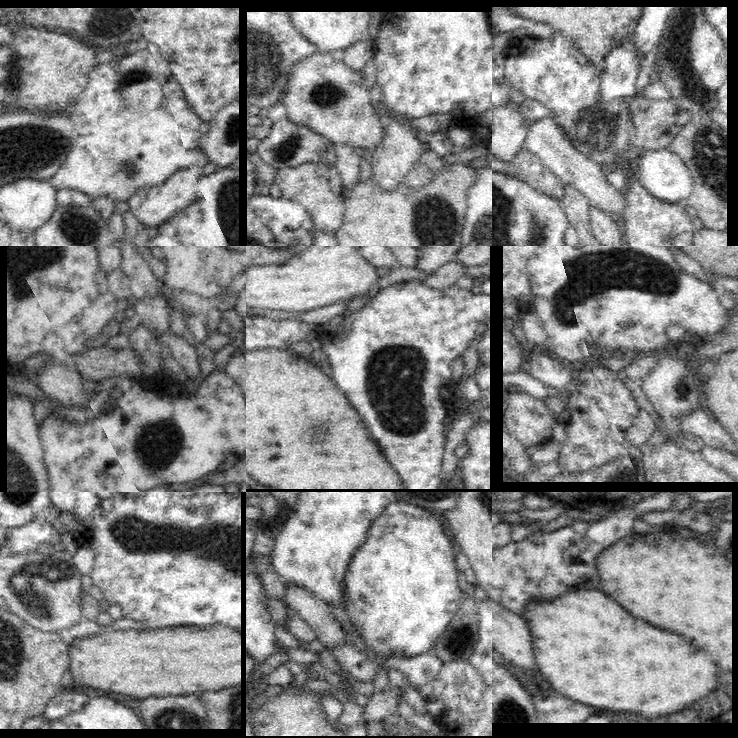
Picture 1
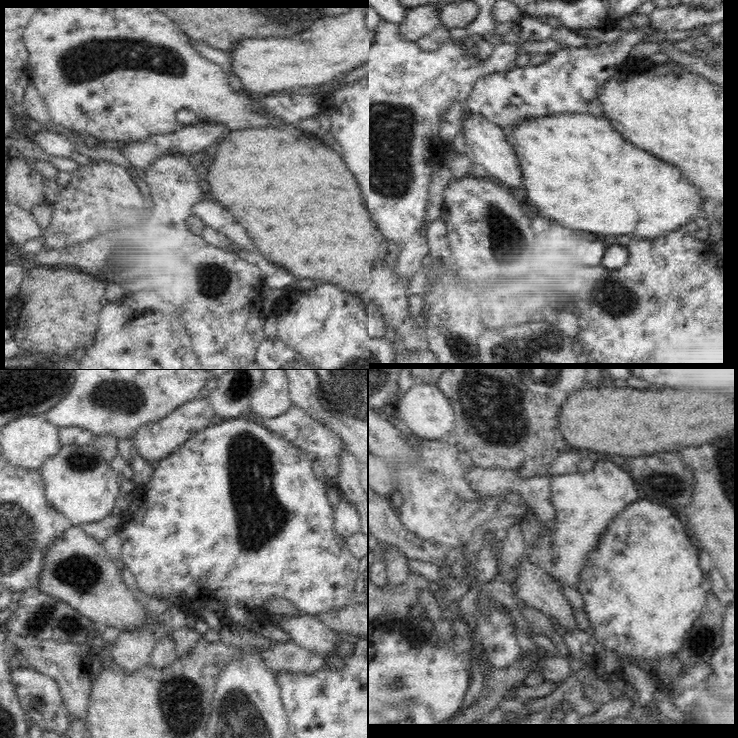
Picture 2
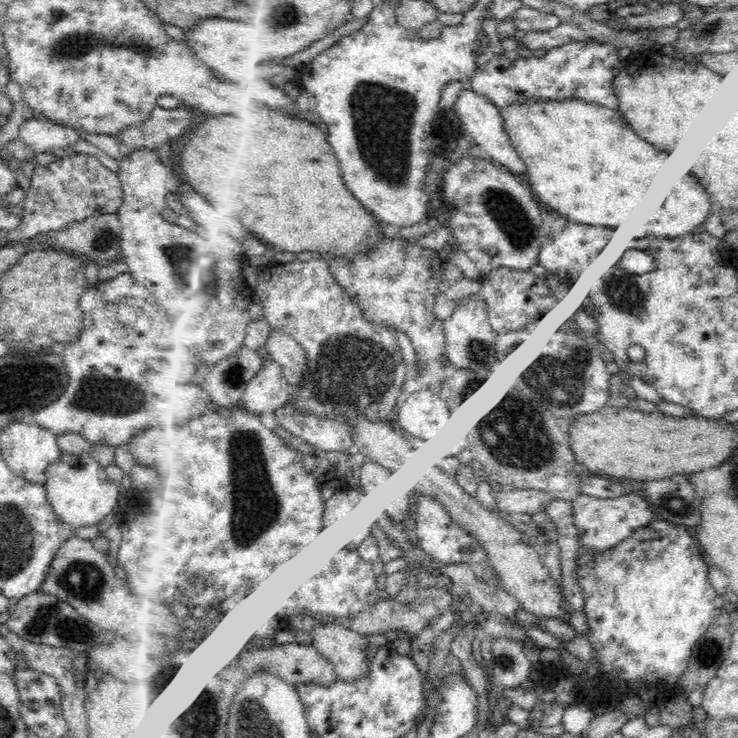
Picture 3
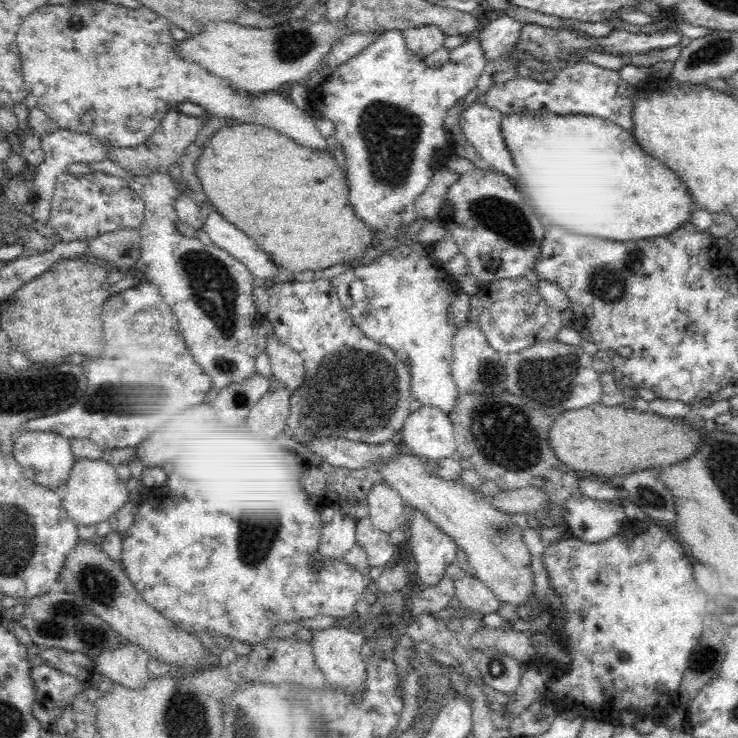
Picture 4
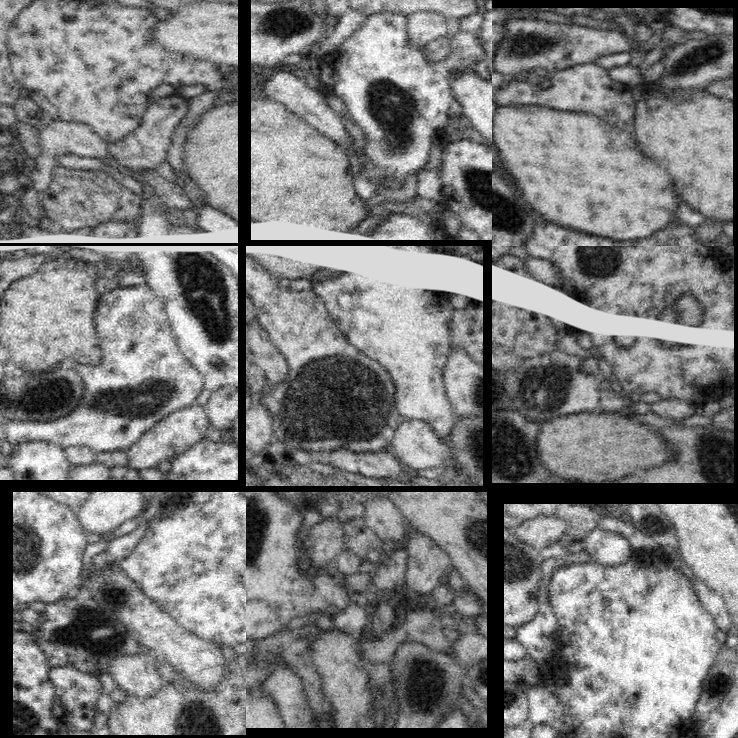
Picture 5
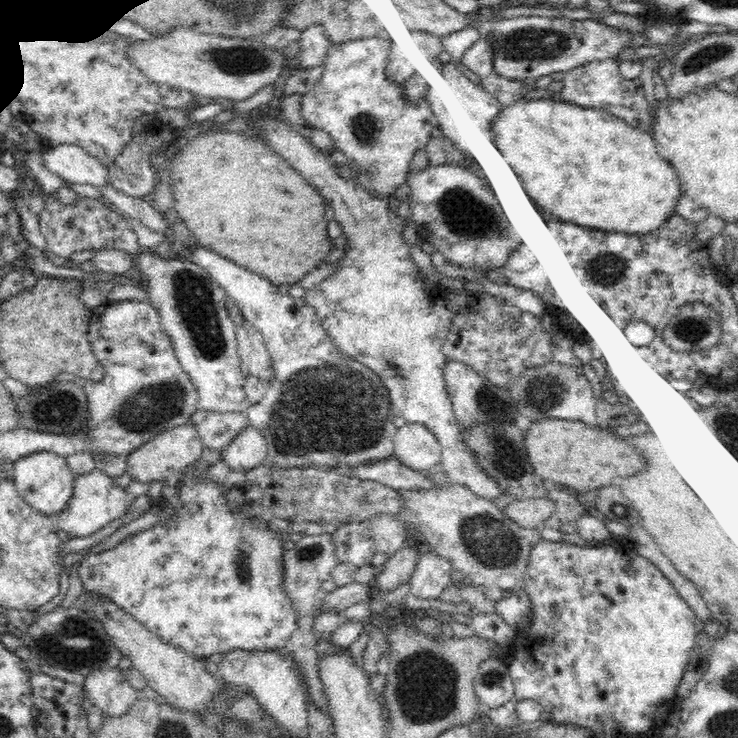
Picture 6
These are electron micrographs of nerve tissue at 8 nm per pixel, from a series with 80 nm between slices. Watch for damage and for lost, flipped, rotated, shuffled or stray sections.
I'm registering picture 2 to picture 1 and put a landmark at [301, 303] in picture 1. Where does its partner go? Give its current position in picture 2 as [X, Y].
[312, 77]

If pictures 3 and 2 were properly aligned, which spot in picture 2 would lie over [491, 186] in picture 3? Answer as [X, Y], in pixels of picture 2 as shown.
[481, 194]

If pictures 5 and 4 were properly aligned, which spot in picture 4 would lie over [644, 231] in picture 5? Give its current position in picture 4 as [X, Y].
[649, 230]

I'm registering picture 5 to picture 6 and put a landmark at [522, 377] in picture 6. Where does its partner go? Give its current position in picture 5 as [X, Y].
[528, 374]

